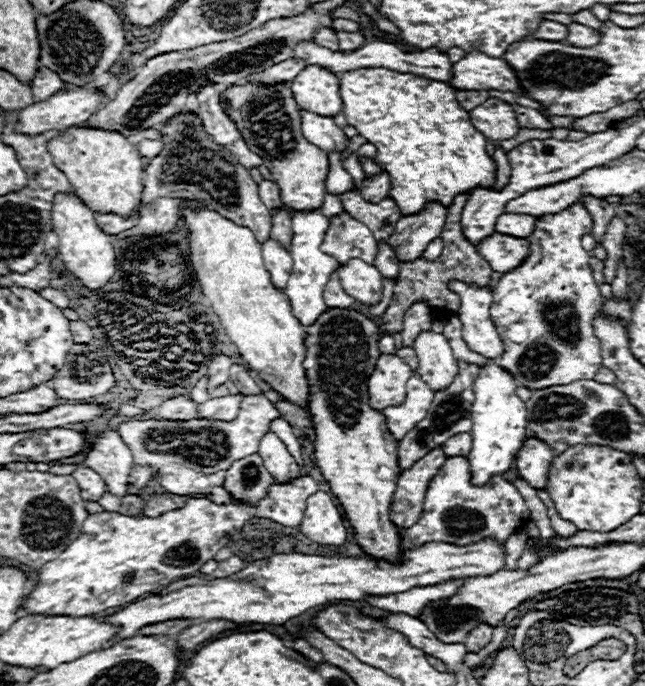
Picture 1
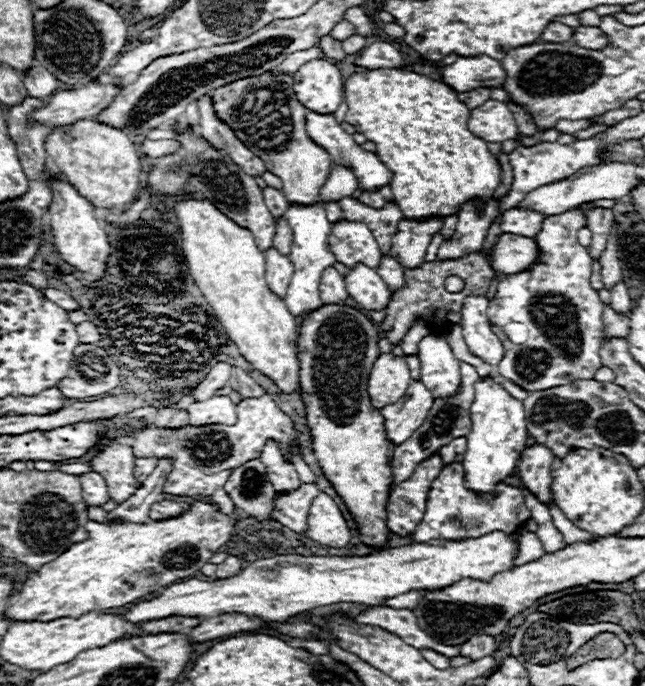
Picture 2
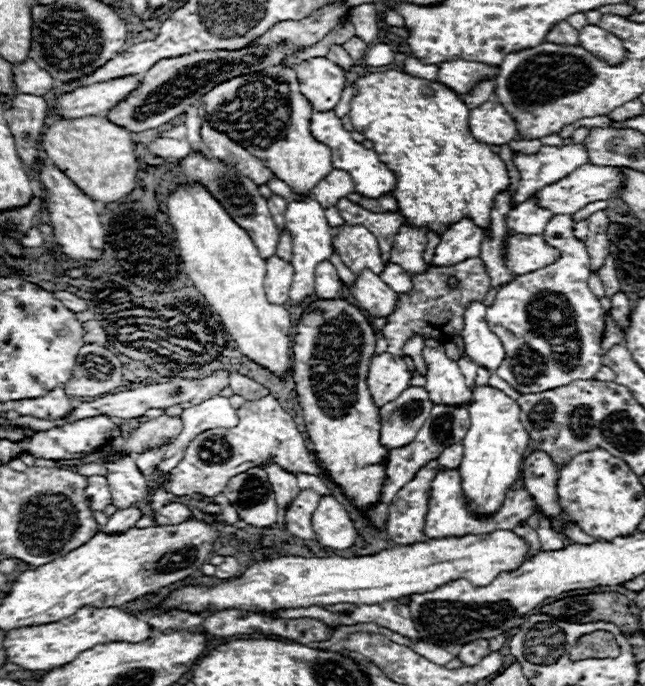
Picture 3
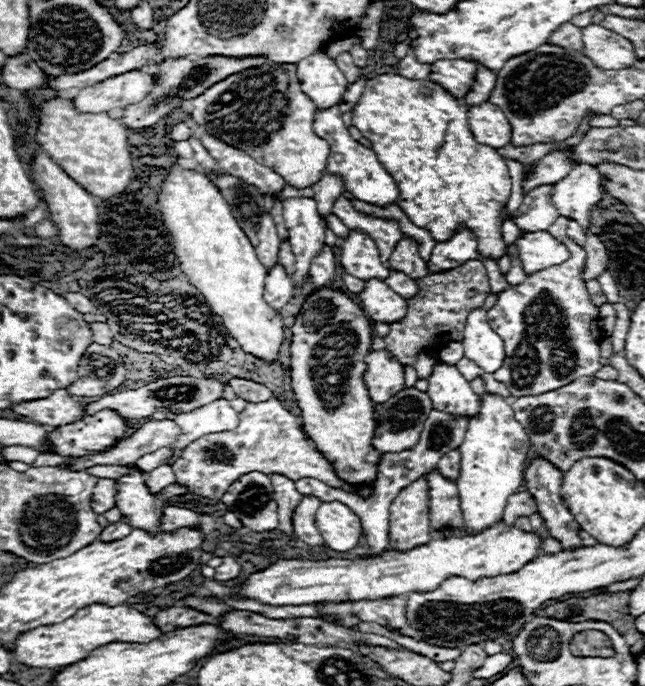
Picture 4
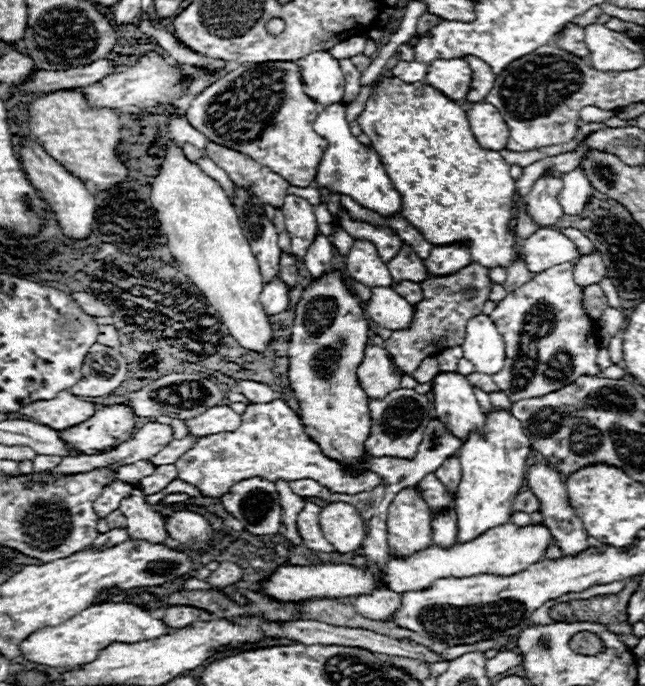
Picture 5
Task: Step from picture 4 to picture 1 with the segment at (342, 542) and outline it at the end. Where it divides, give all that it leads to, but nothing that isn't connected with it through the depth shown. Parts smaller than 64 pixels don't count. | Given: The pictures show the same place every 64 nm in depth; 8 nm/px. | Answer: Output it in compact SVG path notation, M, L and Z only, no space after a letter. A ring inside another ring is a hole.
M318 490L308 498L300 532L322 546L342 546L346 542L344 520L326 492Z

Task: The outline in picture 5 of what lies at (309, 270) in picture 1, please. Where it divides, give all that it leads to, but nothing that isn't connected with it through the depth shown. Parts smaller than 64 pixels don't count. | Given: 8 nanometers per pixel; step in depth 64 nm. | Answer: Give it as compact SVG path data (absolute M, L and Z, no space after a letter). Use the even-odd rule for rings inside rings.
M288 194L284 198L284 206L280 210L286 218L286 230L290 234L292 250L302 260L318 232L318 224L314 218L314 206L308 204L304 198Z

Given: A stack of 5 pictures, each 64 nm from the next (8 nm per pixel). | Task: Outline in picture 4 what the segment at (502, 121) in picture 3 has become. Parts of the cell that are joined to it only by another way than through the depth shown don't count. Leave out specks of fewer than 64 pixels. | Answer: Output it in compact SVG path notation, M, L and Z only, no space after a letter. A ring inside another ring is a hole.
M484 102L478 106L468 108L468 122L472 128L472 134L478 144L490 146L490 148L502 148L510 142L510 124L502 110L498 106Z

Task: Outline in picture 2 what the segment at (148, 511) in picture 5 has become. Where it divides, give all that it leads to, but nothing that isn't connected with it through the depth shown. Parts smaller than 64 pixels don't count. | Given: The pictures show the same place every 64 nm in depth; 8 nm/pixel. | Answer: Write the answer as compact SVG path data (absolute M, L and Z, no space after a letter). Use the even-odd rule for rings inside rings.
M110 440L104 444L100 454L90 462L92 468L106 478L110 498L120 504L128 500L142 484L134 478L134 452L130 446L116 444Z

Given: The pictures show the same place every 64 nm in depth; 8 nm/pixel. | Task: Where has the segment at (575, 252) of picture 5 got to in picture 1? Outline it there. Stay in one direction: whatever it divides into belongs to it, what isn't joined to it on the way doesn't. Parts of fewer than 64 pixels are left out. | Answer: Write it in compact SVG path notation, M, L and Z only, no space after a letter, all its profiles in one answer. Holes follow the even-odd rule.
M494 232L490 238L478 244L480 254L486 258L486 262L490 262L492 270L502 274L518 268L522 260L526 260L528 248L530 242L526 238L514 238L498 232Z

